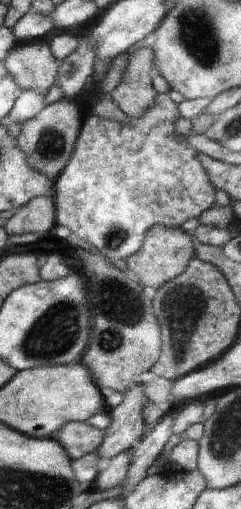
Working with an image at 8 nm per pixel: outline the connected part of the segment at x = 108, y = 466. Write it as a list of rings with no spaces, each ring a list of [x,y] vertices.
[[[131,449],[122,451],[107,460],[98,463],[98,476],[92,487],[93,491],[107,491],[120,485],[125,479],[132,459]]]

